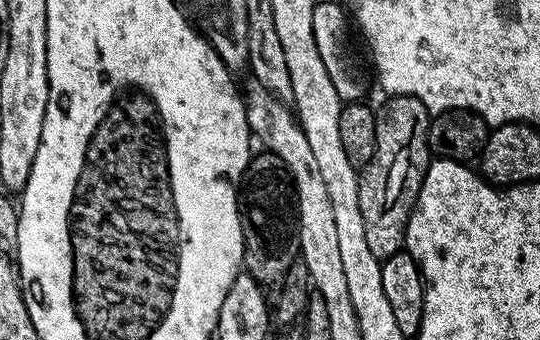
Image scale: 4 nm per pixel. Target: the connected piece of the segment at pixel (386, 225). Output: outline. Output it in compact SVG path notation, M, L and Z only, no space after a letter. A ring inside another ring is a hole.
M414 96L387 98L384 106L379 106L376 115L376 146L370 163L360 173L358 203L362 203L362 224L366 227L366 243L370 251L378 258L389 257L405 248L404 236L412 208L420 194L424 176L430 164L428 151L428 123L430 114L423 103Z

